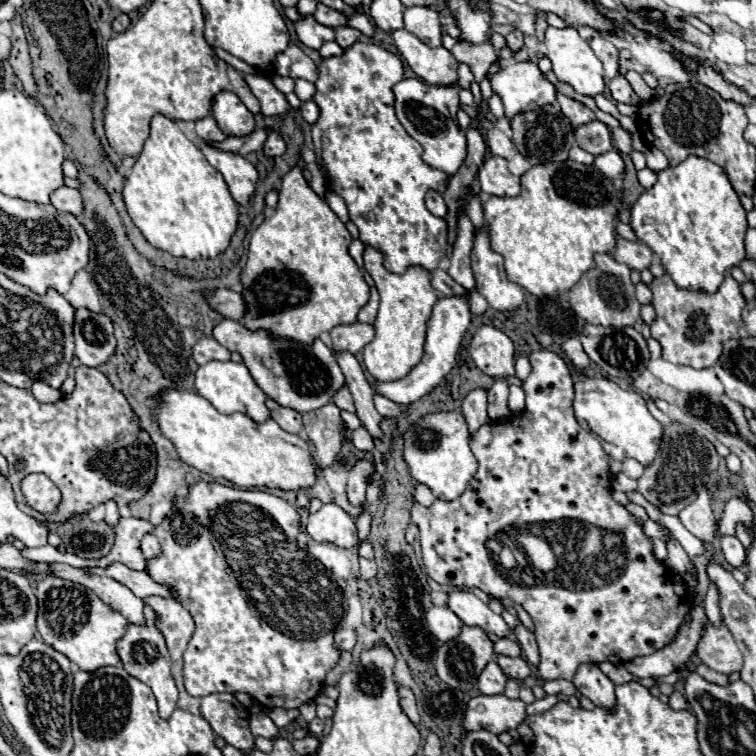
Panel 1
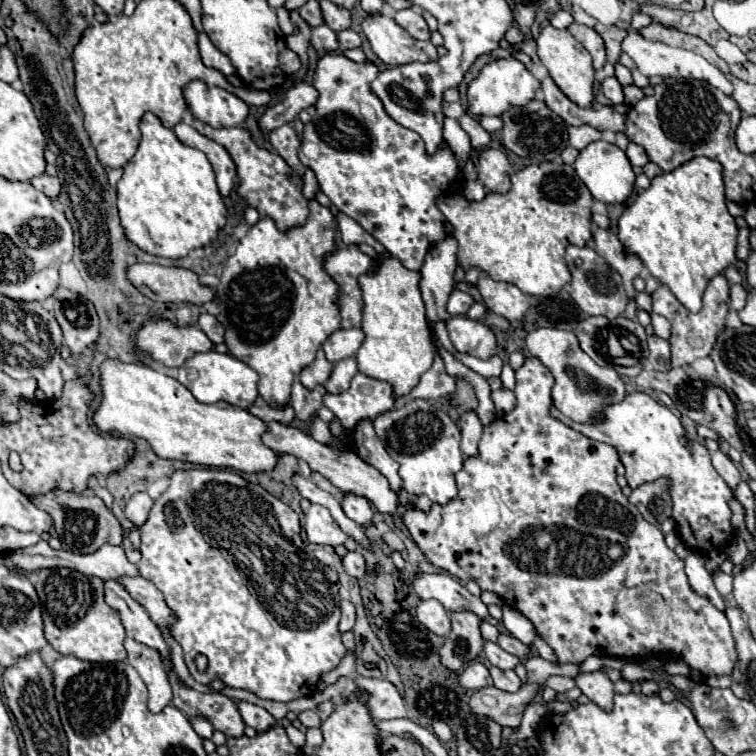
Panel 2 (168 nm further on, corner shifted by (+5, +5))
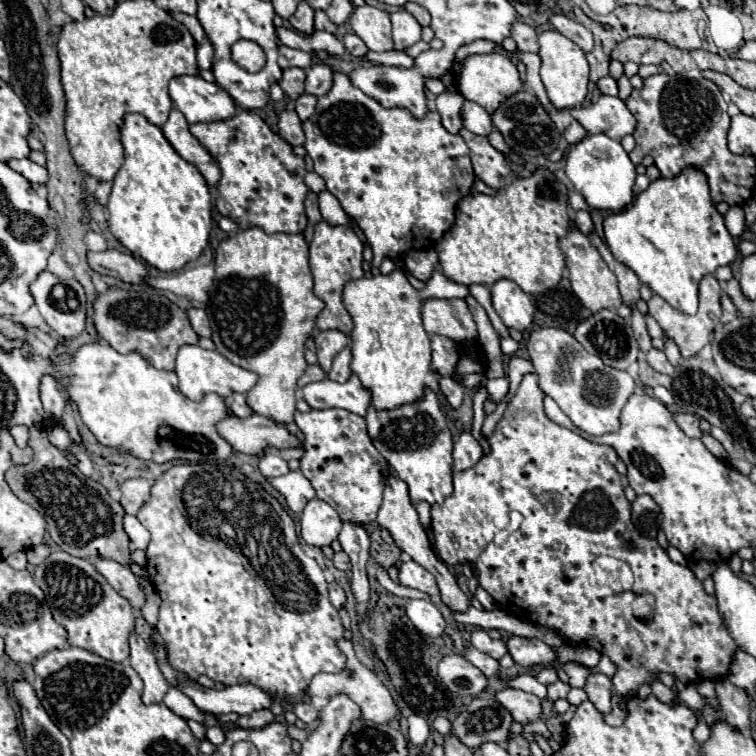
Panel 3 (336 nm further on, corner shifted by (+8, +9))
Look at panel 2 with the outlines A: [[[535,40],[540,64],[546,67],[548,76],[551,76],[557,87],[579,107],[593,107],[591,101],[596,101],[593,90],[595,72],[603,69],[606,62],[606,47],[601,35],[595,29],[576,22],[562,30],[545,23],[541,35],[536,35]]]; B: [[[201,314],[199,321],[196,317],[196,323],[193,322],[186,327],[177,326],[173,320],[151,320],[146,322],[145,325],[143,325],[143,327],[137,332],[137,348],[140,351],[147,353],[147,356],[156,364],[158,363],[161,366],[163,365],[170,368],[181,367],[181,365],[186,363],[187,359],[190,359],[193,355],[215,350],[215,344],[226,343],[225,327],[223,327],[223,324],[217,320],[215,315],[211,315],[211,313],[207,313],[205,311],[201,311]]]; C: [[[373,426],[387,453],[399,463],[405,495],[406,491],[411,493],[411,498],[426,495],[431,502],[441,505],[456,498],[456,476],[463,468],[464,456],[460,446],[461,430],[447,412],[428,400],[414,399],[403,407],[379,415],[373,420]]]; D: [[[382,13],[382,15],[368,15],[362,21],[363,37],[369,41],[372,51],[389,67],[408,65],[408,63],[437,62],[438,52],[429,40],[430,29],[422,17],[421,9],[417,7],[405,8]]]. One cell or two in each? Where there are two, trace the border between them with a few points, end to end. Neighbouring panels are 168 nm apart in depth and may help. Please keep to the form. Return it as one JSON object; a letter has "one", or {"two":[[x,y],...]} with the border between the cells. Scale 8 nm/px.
{"A":{"two":[[568,29],[590,55],[592,67],[596,71]]},"B":{"two":[[196,322],[197,326],[214,344]]},"C":"one","D":{"two":[[393,13],[394,20],[414,38],[428,40]]}}

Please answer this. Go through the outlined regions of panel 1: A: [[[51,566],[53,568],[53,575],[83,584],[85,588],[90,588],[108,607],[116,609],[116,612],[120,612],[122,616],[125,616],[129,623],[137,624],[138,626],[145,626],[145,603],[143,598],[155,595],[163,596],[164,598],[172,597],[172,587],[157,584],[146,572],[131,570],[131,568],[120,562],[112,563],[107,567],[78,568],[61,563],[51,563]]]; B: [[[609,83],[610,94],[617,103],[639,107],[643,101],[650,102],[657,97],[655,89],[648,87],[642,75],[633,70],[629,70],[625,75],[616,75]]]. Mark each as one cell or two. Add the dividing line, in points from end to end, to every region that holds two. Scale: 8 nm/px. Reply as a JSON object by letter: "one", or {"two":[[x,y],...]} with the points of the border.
{"A":{"two":[[83,568],[89,573],[112,577],[126,585],[142,599]]},"B":{"two":[[625,75],[629,85],[643,100]]}}

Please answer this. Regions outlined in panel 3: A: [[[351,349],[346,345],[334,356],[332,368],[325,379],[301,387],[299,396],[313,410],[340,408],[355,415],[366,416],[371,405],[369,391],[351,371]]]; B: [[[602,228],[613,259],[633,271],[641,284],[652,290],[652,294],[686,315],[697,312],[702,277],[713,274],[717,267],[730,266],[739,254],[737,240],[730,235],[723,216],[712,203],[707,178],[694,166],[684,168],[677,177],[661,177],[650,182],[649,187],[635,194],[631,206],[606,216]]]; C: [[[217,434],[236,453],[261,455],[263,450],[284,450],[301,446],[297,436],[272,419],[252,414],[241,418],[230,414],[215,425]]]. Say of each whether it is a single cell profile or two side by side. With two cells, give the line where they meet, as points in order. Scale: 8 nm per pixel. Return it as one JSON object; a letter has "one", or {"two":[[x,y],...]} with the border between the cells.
{"A":{"two":[[353,374],[345,382],[338,382],[327,375]]},"B":"one","C":"one"}

